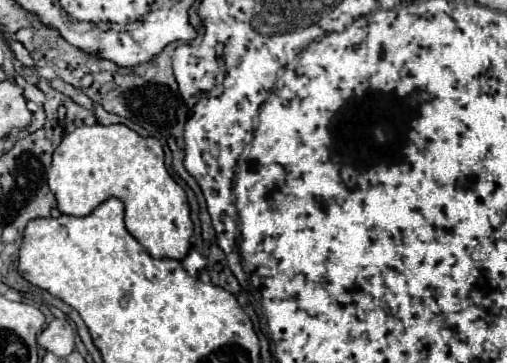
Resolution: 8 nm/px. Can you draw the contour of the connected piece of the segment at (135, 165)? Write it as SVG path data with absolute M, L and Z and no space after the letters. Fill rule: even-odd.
M82 125L72 133L64 135L62 143L56 147L52 155L52 165L46 172L46 180L50 191L56 195L58 209L64 215L88 215L94 207L110 197L118 197L126 205L126 227L134 235L134 239L146 247L152 257L170 257L182 259L191 248L190 237L194 225L190 221L190 209L186 201L184 189L170 177L164 165L164 151L158 139L140 137L136 131L126 125Z

